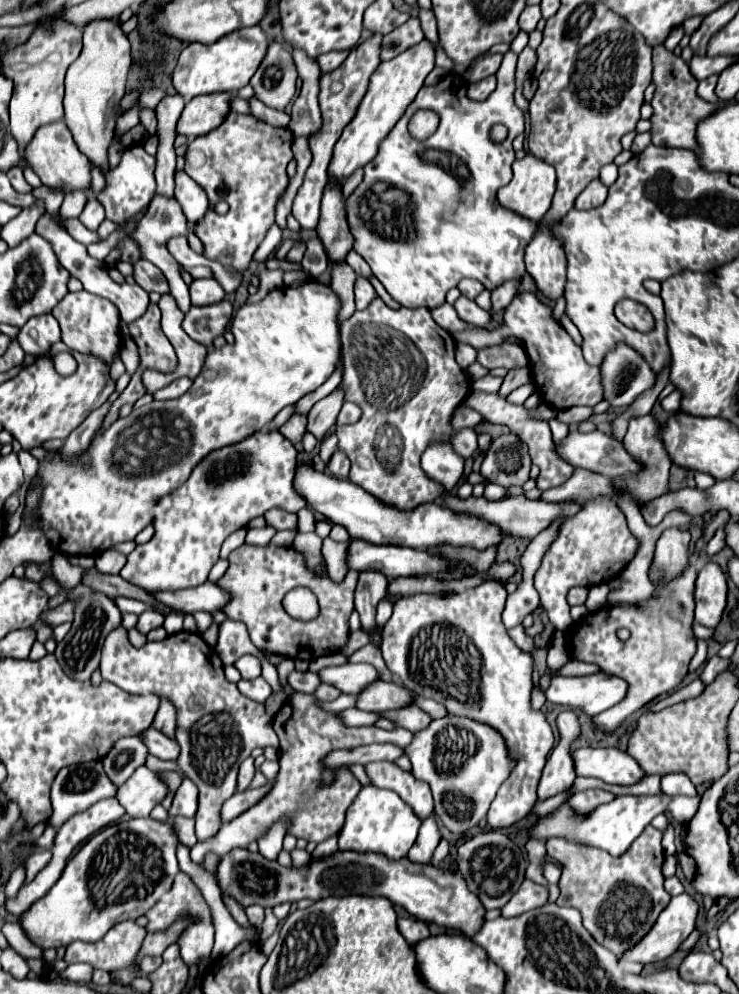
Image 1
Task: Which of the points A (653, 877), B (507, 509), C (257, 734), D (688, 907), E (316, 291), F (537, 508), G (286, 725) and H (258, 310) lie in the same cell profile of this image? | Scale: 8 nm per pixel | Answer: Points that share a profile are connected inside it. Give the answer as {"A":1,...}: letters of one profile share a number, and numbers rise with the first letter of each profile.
{"A":1,"B":2,"C":3,"D":4,"E":5,"F":2,"G":6,"H":5}

